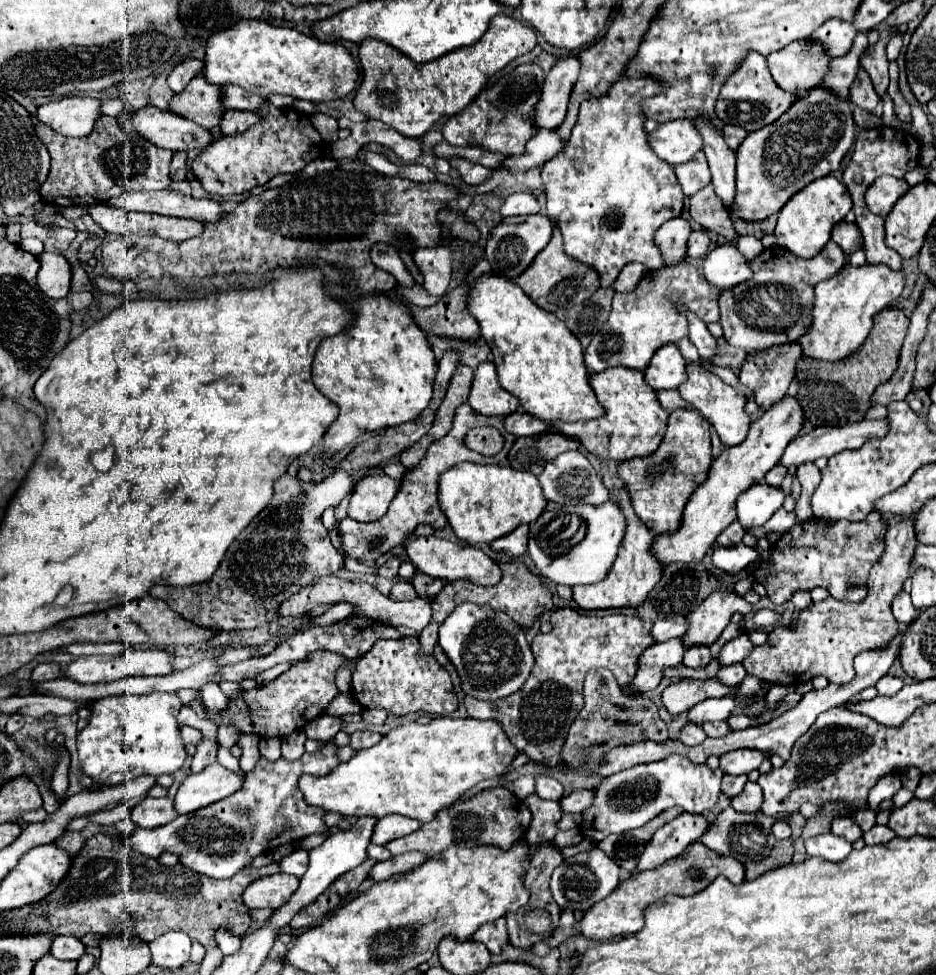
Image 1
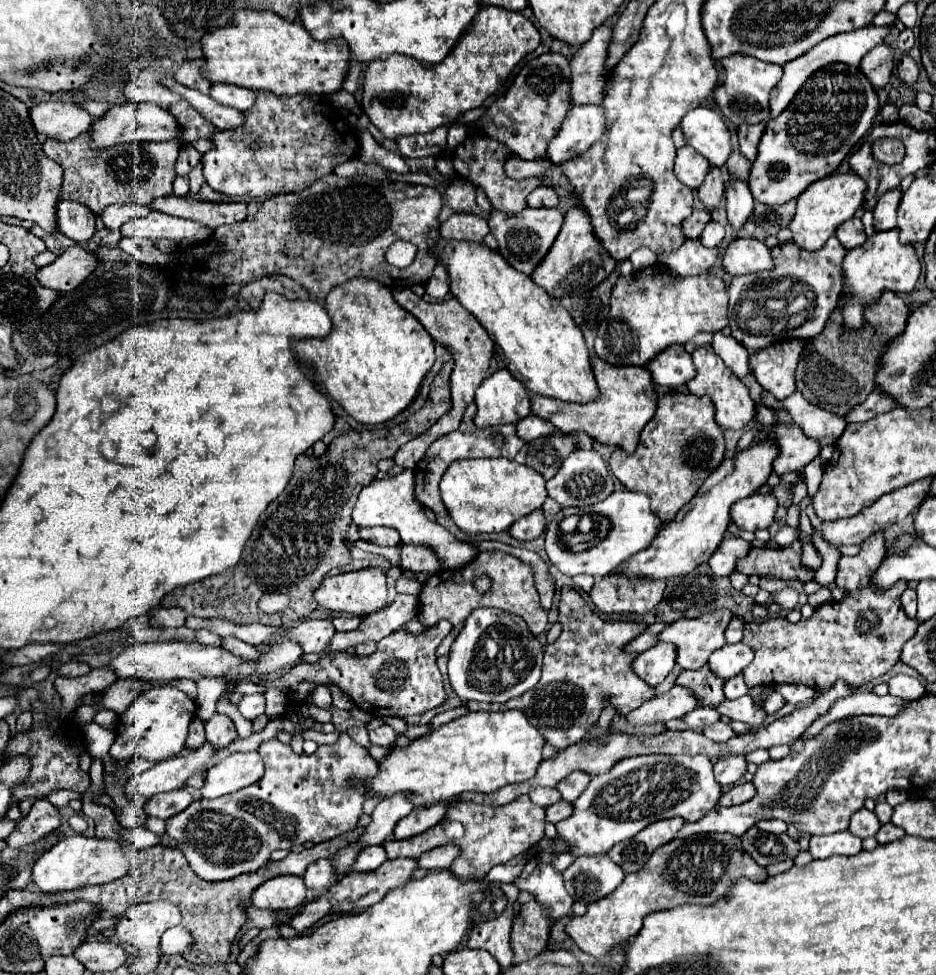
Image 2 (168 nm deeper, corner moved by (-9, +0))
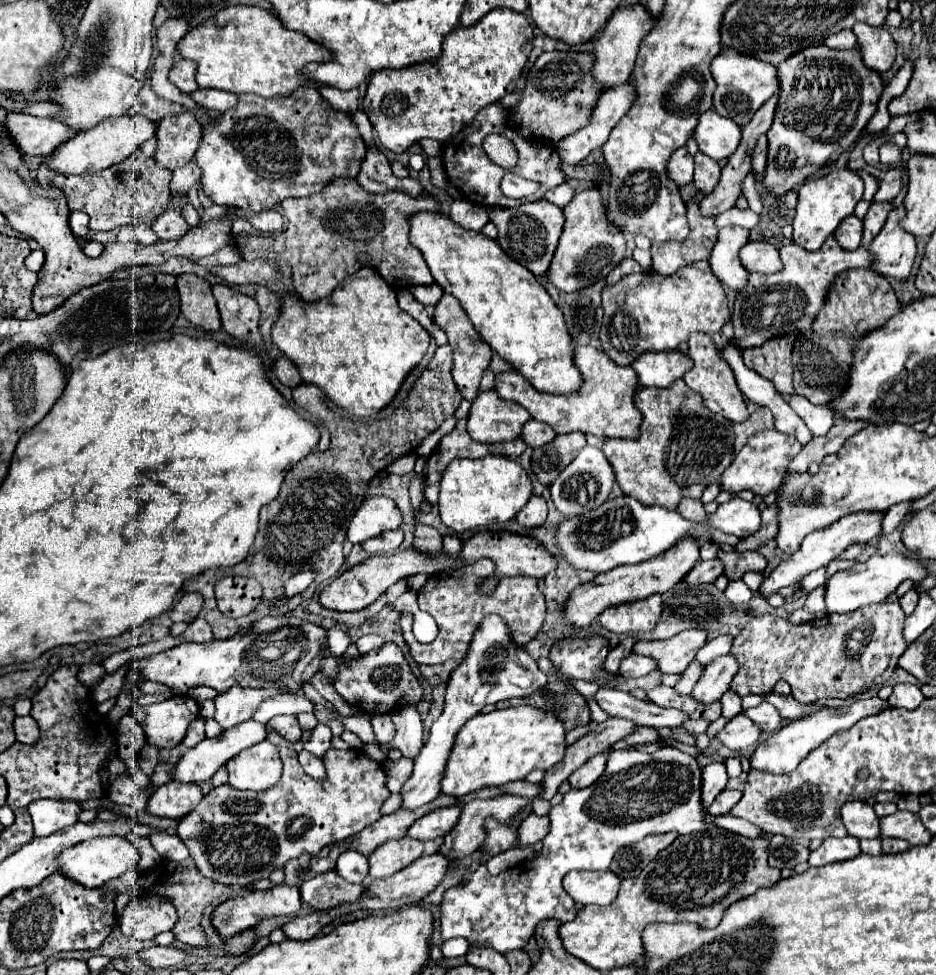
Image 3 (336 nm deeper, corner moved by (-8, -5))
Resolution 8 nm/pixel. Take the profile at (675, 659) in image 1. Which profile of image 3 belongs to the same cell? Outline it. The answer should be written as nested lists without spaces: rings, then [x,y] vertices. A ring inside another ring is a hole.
[[[631,653],[627,659],[623,659],[621,669],[619,669],[619,675],[625,677],[625,679],[633,679],[633,677],[645,677],[651,671],[657,671],[653,659],[647,659],[643,655]]]

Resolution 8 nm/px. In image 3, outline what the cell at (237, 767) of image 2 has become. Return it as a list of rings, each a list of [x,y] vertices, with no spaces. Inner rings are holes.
[[[269,741],[257,743],[241,751],[227,763],[229,781],[227,785],[235,789],[249,789],[249,791],[263,791],[271,787],[281,777],[281,761],[277,755],[277,747]]]

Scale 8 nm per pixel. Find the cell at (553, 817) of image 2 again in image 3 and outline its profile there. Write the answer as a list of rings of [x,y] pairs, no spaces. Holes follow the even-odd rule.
[[[531,813],[519,827],[519,845],[531,845],[541,841],[549,833],[549,817],[539,817]]]

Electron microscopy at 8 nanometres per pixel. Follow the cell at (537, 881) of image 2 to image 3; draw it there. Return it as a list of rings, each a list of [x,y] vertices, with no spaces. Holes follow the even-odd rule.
[[[663,747],[655,753],[645,753],[641,749],[625,749],[611,751],[607,767],[603,775],[595,781],[595,785],[587,789],[571,789],[563,801],[549,811],[551,829],[543,839],[541,855],[531,861],[523,861],[513,869],[507,869],[499,875],[489,875],[489,871],[481,865],[469,879],[465,887],[451,887],[443,895],[441,905],[441,933],[443,939],[465,937],[469,945],[477,947],[493,947],[495,951],[507,953],[513,949],[523,949],[527,941],[533,937],[537,925],[545,919],[555,919],[557,923],[569,923],[577,917],[575,903],[567,903],[567,893],[561,887],[561,879],[569,871],[607,871],[617,849],[643,839],[653,833],[677,831],[679,835],[699,833],[713,829],[713,823],[707,823],[707,811],[701,801],[701,773],[697,759],[681,753],[675,747]]]

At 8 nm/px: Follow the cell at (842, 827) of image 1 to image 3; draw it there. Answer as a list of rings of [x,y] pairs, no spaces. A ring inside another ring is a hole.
[[[865,801],[845,803],[841,809],[841,819],[847,827],[847,833],[857,839],[877,839],[879,837],[879,817],[873,807]]]

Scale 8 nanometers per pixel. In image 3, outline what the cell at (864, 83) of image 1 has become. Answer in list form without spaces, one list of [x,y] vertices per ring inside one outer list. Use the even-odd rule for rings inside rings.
[[[855,23],[853,33],[857,35],[863,63],[877,71],[879,75],[885,75],[897,55],[897,47],[893,37],[885,27],[871,27],[867,23]]]

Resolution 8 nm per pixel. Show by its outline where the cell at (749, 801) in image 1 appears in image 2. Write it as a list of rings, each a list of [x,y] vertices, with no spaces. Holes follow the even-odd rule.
[[[744,782],[744,784],[736,784],[732,786],[728,792],[724,792],[718,800],[720,806],[736,806],[746,802],[748,798],[752,798],[752,794],[756,794],[756,788],[752,786],[752,782]]]

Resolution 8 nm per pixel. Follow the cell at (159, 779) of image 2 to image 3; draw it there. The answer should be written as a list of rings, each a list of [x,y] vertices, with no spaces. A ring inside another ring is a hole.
[[[255,721],[239,723],[239,725],[223,731],[219,737],[215,737],[215,739],[203,739],[195,747],[187,749],[187,753],[173,767],[171,779],[177,781],[177,783],[203,783],[203,781],[209,781],[217,773],[217,769],[221,765],[225,765],[225,763],[231,761],[233,755],[239,755],[239,751],[243,751],[247,747],[253,747],[255,743],[259,743],[263,739],[265,739],[265,725],[255,723]]]

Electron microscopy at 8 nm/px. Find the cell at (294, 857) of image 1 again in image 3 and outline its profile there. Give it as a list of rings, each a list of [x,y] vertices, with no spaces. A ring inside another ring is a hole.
[[[335,869],[305,881],[299,889],[301,899],[309,903],[313,909],[331,909],[339,903],[355,901],[363,893],[363,885],[345,881]]]

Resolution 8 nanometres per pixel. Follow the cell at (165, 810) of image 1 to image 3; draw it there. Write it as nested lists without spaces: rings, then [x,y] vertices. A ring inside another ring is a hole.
[[[165,783],[151,795],[147,803],[147,811],[155,817],[167,817],[167,819],[179,821],[201,799],[203,799],[203,793],[195,783],[189,783],[189,785]]]

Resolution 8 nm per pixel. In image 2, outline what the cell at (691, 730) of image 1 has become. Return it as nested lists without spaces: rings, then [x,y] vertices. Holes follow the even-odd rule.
[[[714,722],[712,726],[704,728],[704,736],[714,740],[714,742],[728,742],[730,738],[736,736],[736,732],[726,722]]]

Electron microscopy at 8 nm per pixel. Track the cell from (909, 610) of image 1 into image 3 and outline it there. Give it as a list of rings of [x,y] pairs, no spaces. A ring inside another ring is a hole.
[[[909,589],[909,591],[899,599],[905,615],[911,615],[911,613],[913,613],[913,609],[915,609],[915,605],[917,605],[917,599],[919,599],[919,595],[917,595],[915,589]]]

